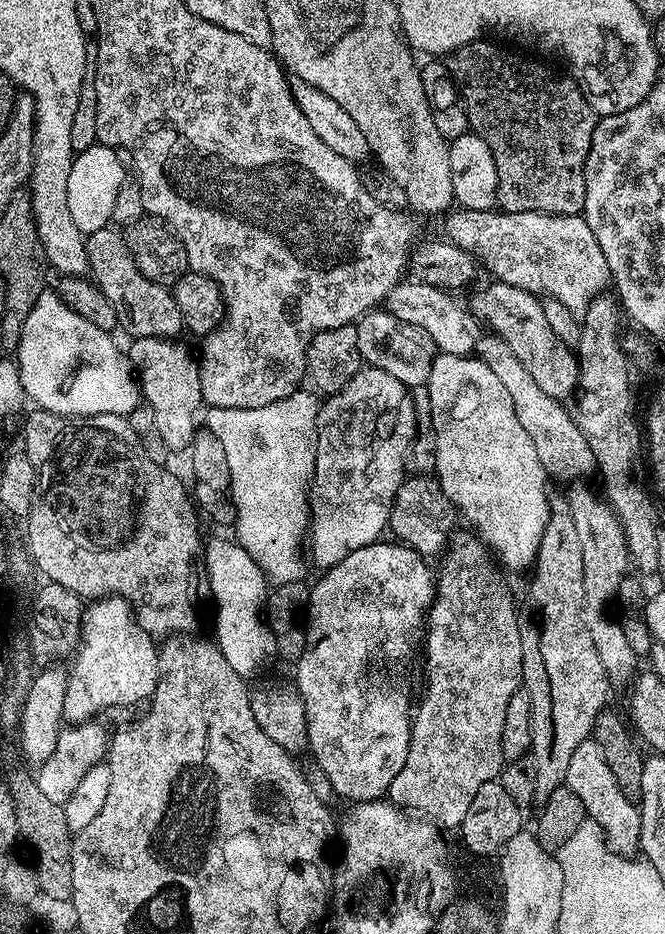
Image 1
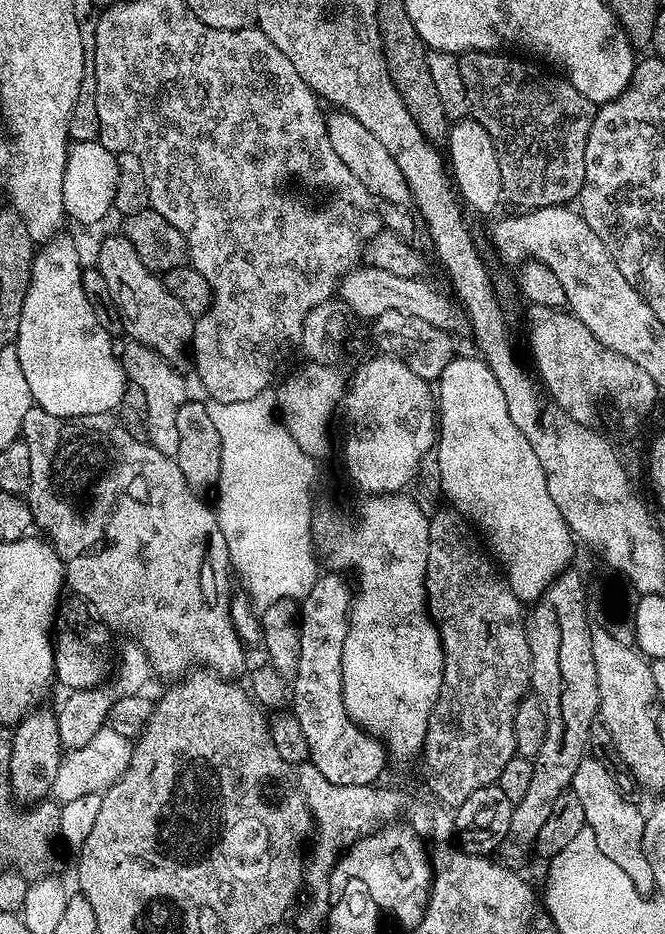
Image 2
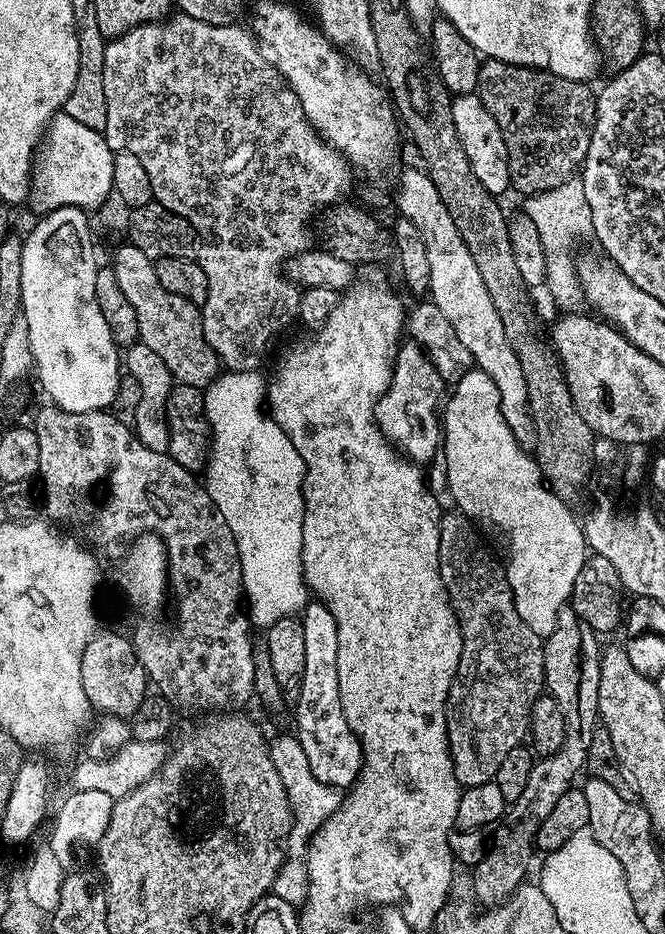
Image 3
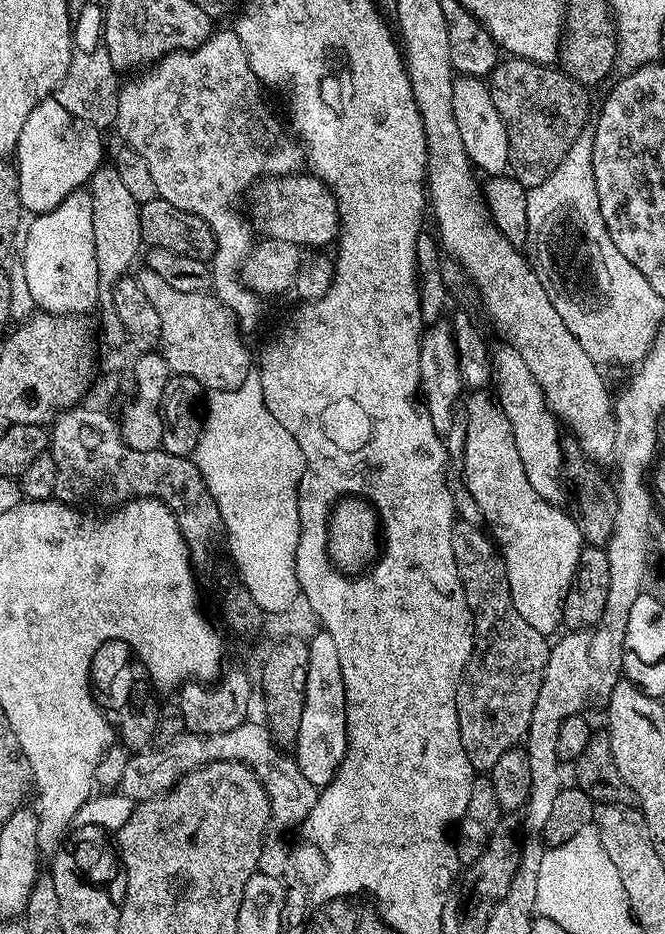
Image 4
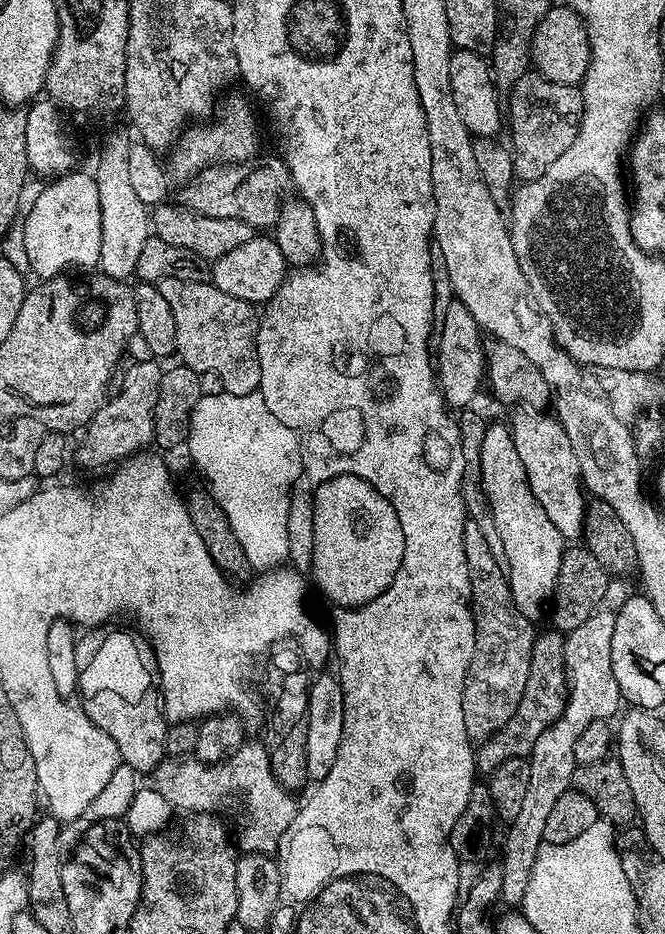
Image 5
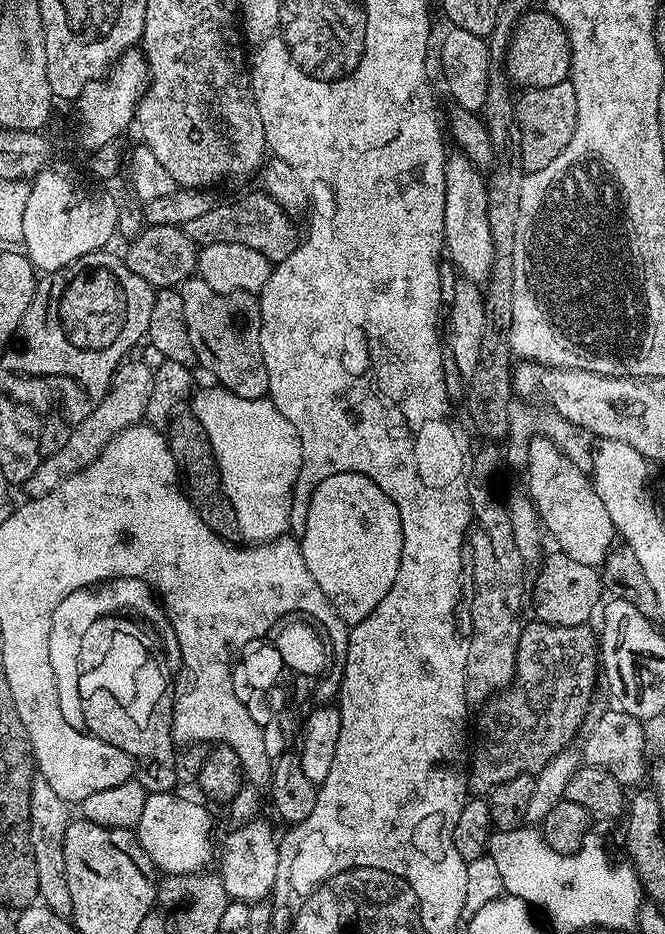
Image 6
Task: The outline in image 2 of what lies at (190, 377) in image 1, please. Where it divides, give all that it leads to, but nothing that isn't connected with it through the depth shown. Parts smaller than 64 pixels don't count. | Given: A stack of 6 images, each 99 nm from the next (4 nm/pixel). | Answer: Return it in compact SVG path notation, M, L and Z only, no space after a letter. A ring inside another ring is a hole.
M135 342L125 343L123 352L119 353L120 364L124 368L125 377L131 383L142 386L146 394L146 426L148 427L148 443L153 444L162 454L176 457L178 454L178 410L189 399L190 392L180 377L180 368L163 360L152 348Z

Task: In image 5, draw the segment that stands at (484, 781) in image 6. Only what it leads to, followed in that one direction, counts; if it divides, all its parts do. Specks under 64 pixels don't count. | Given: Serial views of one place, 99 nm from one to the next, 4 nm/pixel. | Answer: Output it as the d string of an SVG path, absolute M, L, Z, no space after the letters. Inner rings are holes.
M555 630L541 631L534 642L534 654L530 658L530 678L514 718L475 749L476 767L481 773L490 774L502 762L510 758L527 758L532 755L532 747L542 733L552 727L562 714L568 695L568 675L564 673L564 636Z

